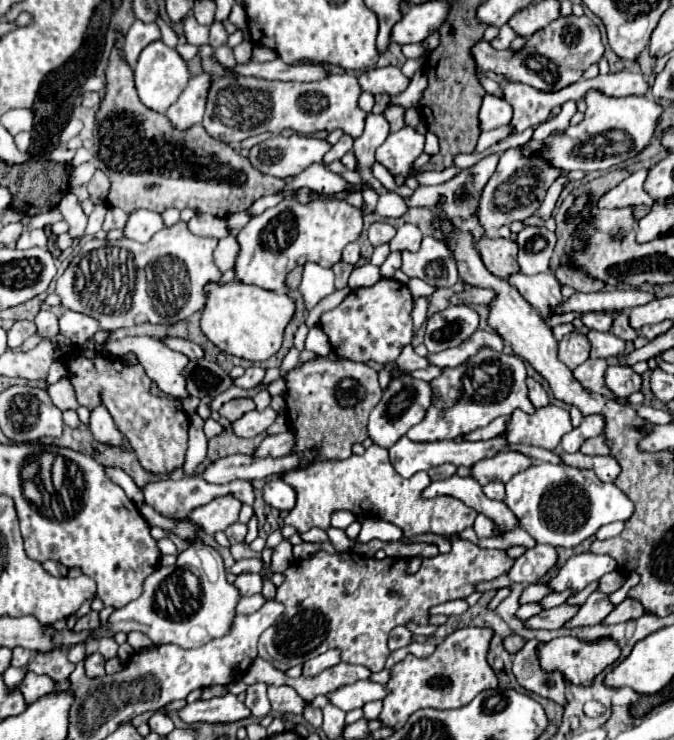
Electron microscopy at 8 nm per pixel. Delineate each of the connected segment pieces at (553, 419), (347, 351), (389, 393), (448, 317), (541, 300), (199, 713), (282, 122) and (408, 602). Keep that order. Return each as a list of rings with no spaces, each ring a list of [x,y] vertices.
[[[549,404],[545,408],[537,408],[535,414],[525,414],[521,410],[513,412],[507,422],[505,440],[509,444],[531,444],[555,450],[561,438],[571,430],[569,412]]]
[[[381,278],[369,288],[357,288],[333,310],[323,312],[319,318],[321,330],[329,336],[331,348],[337,356],[353,362],[391,362],[401,354],[401,348],[411,344],[413,296],[409,288],[393,278]]]
[[[405,374],[393,376],[389,388],[383,392],[381,402],[373,408],[373,412],[369,416],[367,428],[369,428],[369,438],[373,440],[373,444],[377,444],[381,448],[391,448],[401,436],[405,436],[415,424],[419,424],[423,420],[427,408],[431,406],[431,398],[433,398],[433,390],[431,390],[429,382],[415,380]]]
[[[449,306],[427,320],[425,346],[429,352],[441,352],[459,346],[479,326],[479,316],[469,306]]]
[[[515,272],[513,276],[509,276],[509,282],[521,292],[521,296],[535,308],[541,312],[541,316],[545,318],[545,322],[549,326],[557,326],[557,324],[565,324],[565,322],[573,322],[575,318],[579,318],[581,314],[569,312],[569,314],[557,314],[551,318],[551,308],[555,308],[557,304],[561,304],[565,298],[561,296],[561,286],[559,282],[553,282],[553,274],[545,272],[545,274],[535,274],[535,276],[525,276],[521,272]]]
[[[225,694],[221,698],[211,698],[205,702],[191,702],[183,706],[177,714],[187,724],[195,724],[195,722],[229,724],[229,722],[239,722],[243,718],[249,718],[251,710],[244,702],[239,702],[235,694]]]
[[[209,44],[199,48],[199,56],[203,72],[211,76],[203,128],[213,138],[223,140],[225,144],[235,144],[263,132],[281,134],[281,130],[285,128],[291,128],[305,136],[315,134],[317,130],[335,128],[341,128],[345,134],[353,138],[361,136],[363,132],[367,114],[357,106],[361,86],[357,84],[357,78],[351,74],[335,74],[309,84],[261,80],[253,76],[237,76],[235,72],[227,72],[227,68],[215,60],[213,48]]]
[[[453,536],[451,540],[451,552],[449,554],[439,554],[437,558],[425,558],[423,566],[417,574],[407,574],[409,560],[403,558],[367,558],[359,556],[355,552],[339,552],[339,554],[329,554],[325,550],[317,552],[315,556],[307,560],[297,560],[283,572],[285,580],[277,588],[275,600],[285,606],[285,612],[281,618],[265,630],[259,638],[259,656],[263,660],[271,660],[271,664],[277,670],[289,670],[297,664],[305,664],[305,660],[311,660],[331,648],[341,650],[341,660],[347,664],[361,664],[369,668],[371,672],[381,672],[385,668],[385,660],[389,656],[387,648],[387,638],[389,632],[395,626],[407,624],[407,622],[417,622],[417,624],[427,624],[429,620],[429,608],[447,602],[447,600],[457,600],[465,598],[473,592],[475,584],[483,580],[493,580],[513,566],[513,560],[503,552],[503,550],[483,550],[467,540],[461,540],[459,536]]]

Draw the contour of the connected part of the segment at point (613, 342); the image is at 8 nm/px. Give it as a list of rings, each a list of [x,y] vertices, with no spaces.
[[[591,330],[587,334],[591,342],[591,358],[611,358],[611,356],[623,356],[625,342],[611,332],[599,332]]]

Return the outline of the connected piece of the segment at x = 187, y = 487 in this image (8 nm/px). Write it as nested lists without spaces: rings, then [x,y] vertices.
[[[179,476],[175,480],[165,478],[165,480],[159,480],[159,482],[147,484],[143,488],[143,494],[145,494],[145,502],[155,512],[159,512],[161,516],[169,516],[171,520],[185,520],[185,518],[189,518],[193,508],[209,504],[209,500],[215,500],[217,496],[227,496],[227,494],[233,494],[243,504],[253,504],[253,488],[247,480],[235,480],[235,482],[229,482],[229,484],[209,484],[209,482],[201,480],[201,476]]]

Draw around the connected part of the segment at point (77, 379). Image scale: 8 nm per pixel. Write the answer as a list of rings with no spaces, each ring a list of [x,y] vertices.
[[[75,346],[61,360],[67,370],[65,376],[75,390],[77,402],[89,410],[103,404],[147,472],[163,476],[183,468],[189,416],[185,414],[181,400],[173,396],[151,394],[153,380],[149,380],[141,364],[127,366],[121,358],[109,356],[105,352],[97,352],[95,356],[85,356]]]

